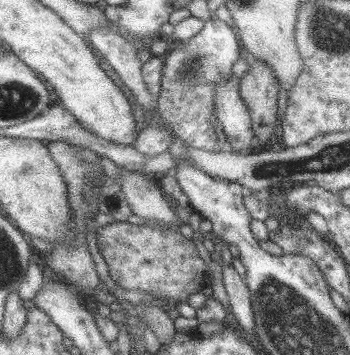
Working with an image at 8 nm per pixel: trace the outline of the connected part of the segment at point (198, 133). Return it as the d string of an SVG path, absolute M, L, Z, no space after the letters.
M210 17L204 27L189 40L172 43L164 57L162 67L162 94L160 112L177 137L189 147L199 150L214 150L218 143L215 131L216 102L215 87L218 82L234 76L232 67L240 57L245 56L244 48L234 26Z

